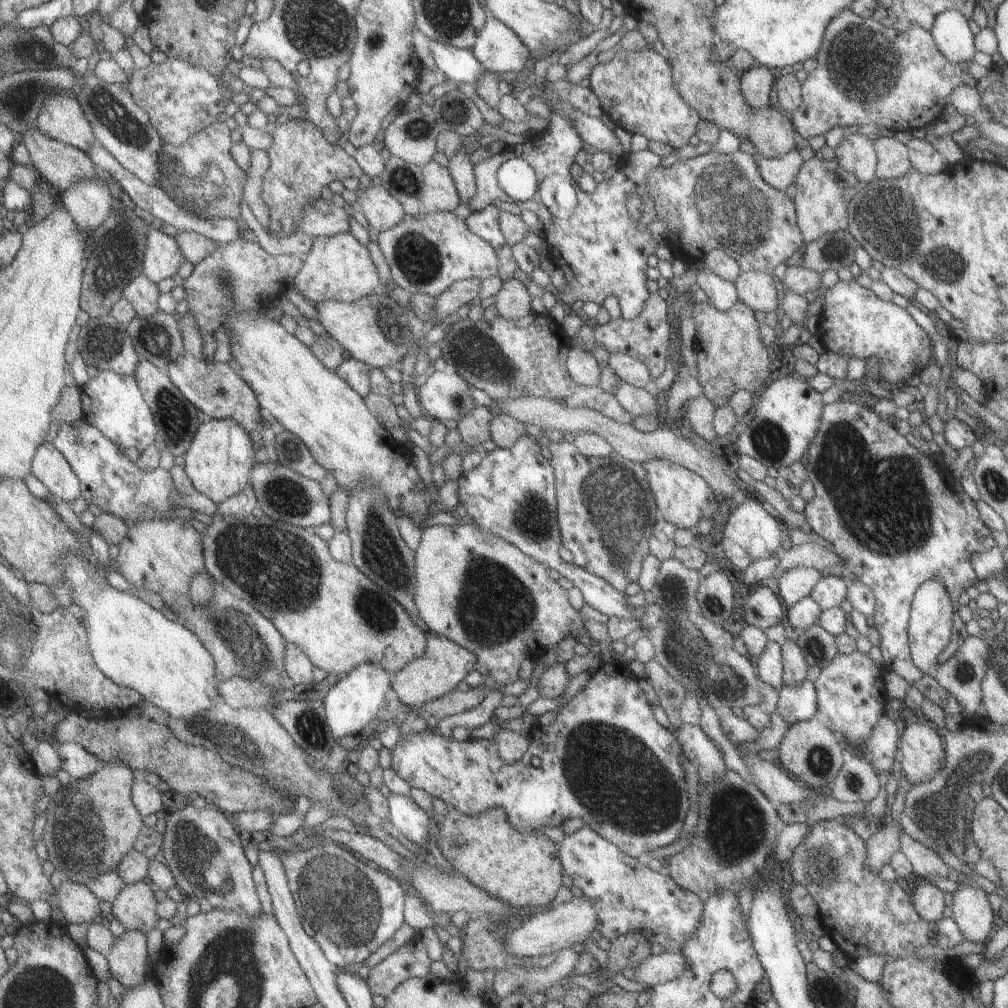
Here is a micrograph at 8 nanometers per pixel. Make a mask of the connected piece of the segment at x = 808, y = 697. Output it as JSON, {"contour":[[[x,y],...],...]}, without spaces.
{"contour":[[[806,678],[794,686],[780,688],[777,711],[789,722],[789,726],[812,718],[816,710],[817,694],[813,681]]]}

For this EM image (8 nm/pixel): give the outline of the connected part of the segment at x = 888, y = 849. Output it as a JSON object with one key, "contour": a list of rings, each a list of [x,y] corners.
{"contour":[[[897,819],[888,825],[881,826],[868,840],[865,840],[867,863],[872,870],[880,871],[900,848],[900,835],[903,829]]]}

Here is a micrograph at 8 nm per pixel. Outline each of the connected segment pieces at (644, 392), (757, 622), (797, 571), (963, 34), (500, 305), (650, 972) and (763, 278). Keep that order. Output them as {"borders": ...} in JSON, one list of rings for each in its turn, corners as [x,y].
{"borders":[[[[621,381],[613,395],[633,417],[658,414],[659,403],[649,388],[638,388]]],[[[754,585],[749,589],[742,618],[748,625],[754,625],[763,631],[780,623],[784,618],[780,598],[766,585]]],[[[794,567],[778,577],[778,594],[782,602],[790,608],[804,597],[821,581],[822,573],[812,567]]],[[[950,9],[940,13],[929,30],[948,62],[971,62],[975,56],[975,35],[968,21],[959,10]]],[[[519,279],[503,281],[501,290],[495,296],[499,315],[505,319],[516,320],[531,313],[534,297],[528,293],[526,285]]],[[[665,951],[658,955],[650,954],[637,964],[634,980],[653,987],[675,979],[686,967],[687,963],[681,952]]],[[[745,270],[733,282],[739,300],[754,312],[778,311],[780,287],[774,275],[756,270]]]]}

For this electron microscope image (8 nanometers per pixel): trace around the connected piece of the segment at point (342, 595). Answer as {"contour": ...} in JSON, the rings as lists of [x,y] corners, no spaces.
{"contour":[[[216,513],[214,522],[208,526],[206,533],[203,533],[205,538],[205,559],[207,560],[208,572],[212,574],[213,578],[223,585],[227,586],[229,591],[232,591],[238,598],[252,602],[262,614],[266,614],[268,618],[272,618],[272,622],[276,622],[276,626],[280,632],[287,638],[290,643],[299,646],[306,654],[314,661],[314,664],[328,673],[334,673],[338,676],[349,675],[357,666],[362,663],[375,664],[386,669],[388,672],[397,673],[410,662],[415,661],[417,658],[423,657],[428,650],[429,640],[431,634],[424,632],[408,612],[408,609],[398,602],[387,590],[384,590],[379,583],[374,582],[372,578],[360,568],[351,563],[343,563],[338,560],[331,553],[331,543],[324,540],[320,535],[292,523],[285,523],[284,521],[276,520],[270,515],[264,515],[261,518],[256,518],[252,513],[248,518],[239,519],[233,516],[220,515]]]}

